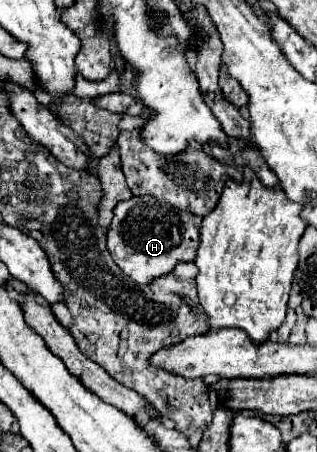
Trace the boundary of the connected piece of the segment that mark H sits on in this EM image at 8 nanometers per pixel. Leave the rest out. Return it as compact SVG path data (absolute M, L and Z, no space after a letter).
M132 196L114 208L114 218L108 228L108 252L120 270L138 284L166 276L180 262L192 262L200 246L200 222L184 210L176 210L152 196Z

